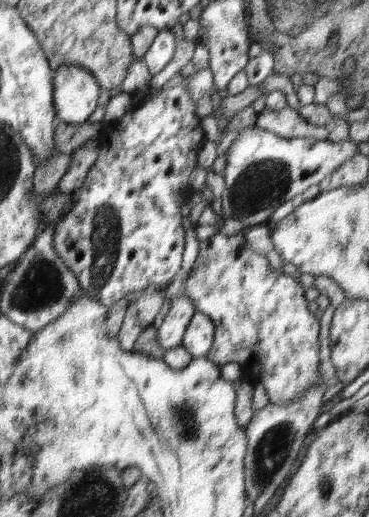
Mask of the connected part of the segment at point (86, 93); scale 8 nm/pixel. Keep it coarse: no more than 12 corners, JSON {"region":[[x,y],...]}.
{"region":[[58,66],[53,106],[62,124],[81,124],[102,89],[82,66]]}

